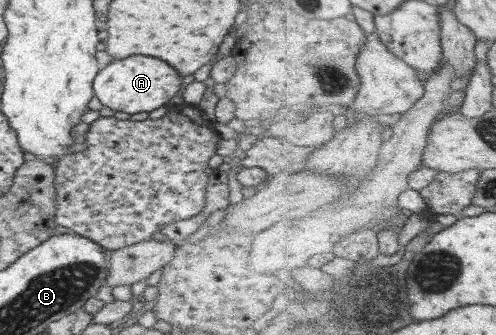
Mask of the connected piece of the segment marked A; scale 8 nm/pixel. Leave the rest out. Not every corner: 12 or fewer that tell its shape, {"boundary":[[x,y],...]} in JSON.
{"boundary":[[162,60],[100,68],[92,94],[129,115],[167,104],[182,84]]}

